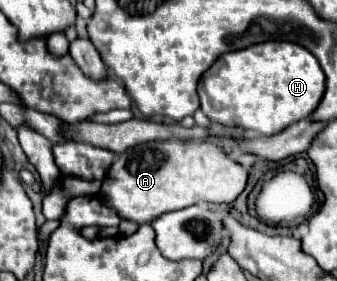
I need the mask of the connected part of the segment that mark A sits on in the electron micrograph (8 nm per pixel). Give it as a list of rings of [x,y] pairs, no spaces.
[[[150,141],[142,143],[138,147],[132,147],[118,155],[118,159],[112,163],[110,173],[106,175],[102,183],[102,199],[108,207],[114,207],[122,219],[130,219],[136,223],[150,223],[158,215],[190,207],[198,201],[206,203],[232,203],[246,187],[248,181],[248,169],[244,169],[240,163],[236,163],[226,151],[214,143],[204,141]]]

